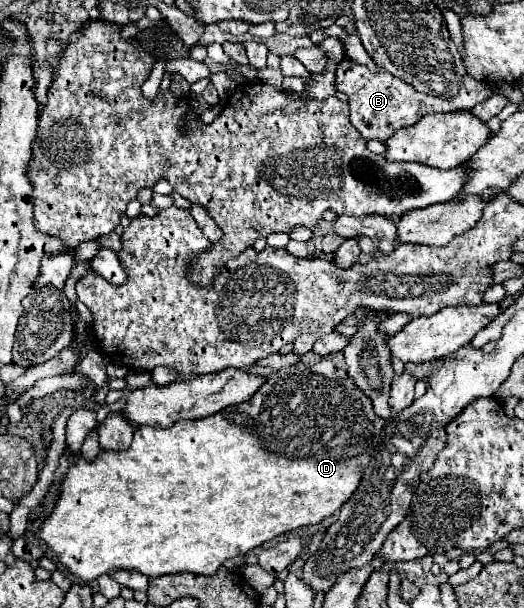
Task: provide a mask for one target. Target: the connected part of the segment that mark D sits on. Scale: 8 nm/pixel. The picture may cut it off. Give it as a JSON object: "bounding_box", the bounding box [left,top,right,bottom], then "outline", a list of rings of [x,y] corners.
{"bounding_box":[36,360,384,582],"outline":[[[320,360],[314,366],[306,366],[302,362],[296,362],[294,366],[280,368],[278,372],[268,376],[268,382],[254,394],[252,400],[228,406],[214,416],[200,418],[200,420],[178,420],[170,428],[154,428],[154,426],[138,426],[134,430],[134,440],[130,448],[122,452],[114,450],[100,450],[100,454],[94,460],[84,460],[82,454],[72,454],[74,464],[68,468],[66,476],[60,482],[60,496],[54,504],[54,510],[50,516],[42,522],[40,530],[36,532],[36,538],[46,542],[46,546],[52,550],[54,560],[66,568],[70,574],[78,576],[84,582],[98,580],[104,574],[112,574],[116,570],[136,570],[150,578],[164,576],[164,574],[180,574],[180,572],[192,572],[192,574],[204,574],[212,576],[228,558],[246,554],[248,550],[272,540],[278,534],[284,534],[294,528],[318,524],[322,518],[332,516],[336,510],[342,508],[342,504],[352,496],[352,492],[358,488],[360,476],[364,468],[370,462],[370,452],[374,444],[378,442],[378,434],[382,430],[384,422],[374,416],[374,410],[370,406],[370,400],[354,388],[354,380],[344,372],[334,368],[330,360]]]}

